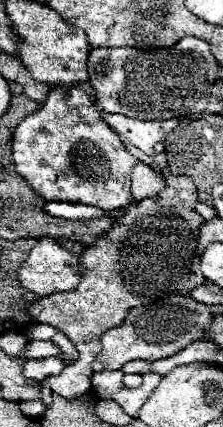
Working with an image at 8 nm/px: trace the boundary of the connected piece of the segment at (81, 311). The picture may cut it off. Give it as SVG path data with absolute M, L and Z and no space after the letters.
M167 173L165 179L167 179L167 187L157 195L155 201L143 199L139 205L137 203L129 205L127 215L113 221L113 227L107 233L107 237L101 237L97 245L93 245L91 249L85 249L85 253L81 255L81 263L85 265L87 273L77 289L69 293L55 293L43 299L37 299L27 309L27 315L35 323L47 323L63 331L79 351L79 359L69 367L65 367L61 375L47 377L45 381L39 383L39 385L49 385L55 393L59 393L65 399L77 399L79 395L85 395L91 391L91 373L93 373L91 363L95 355L101 351L99 339L107 329L121 325L131 307L153 303L171 293L185 293L189 269L197 251L197 233L199 233L199 225L203 223L203 217L193 211L197 203L197 187L193 179L171 175L171 173Z

